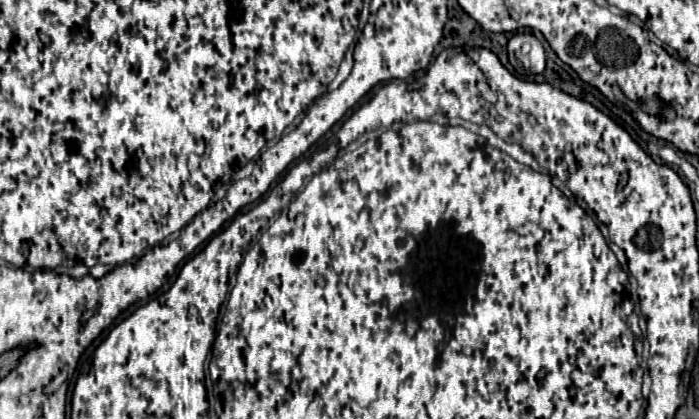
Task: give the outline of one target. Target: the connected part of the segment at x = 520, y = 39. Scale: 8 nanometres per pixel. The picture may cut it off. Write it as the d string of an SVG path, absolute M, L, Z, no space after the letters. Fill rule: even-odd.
M513 34L509 44L509 62L517 72L531 72L531 74L541 74L545 70L545 50L541 42L533 34ZM523 44L529 44L529 52L523 52Z

